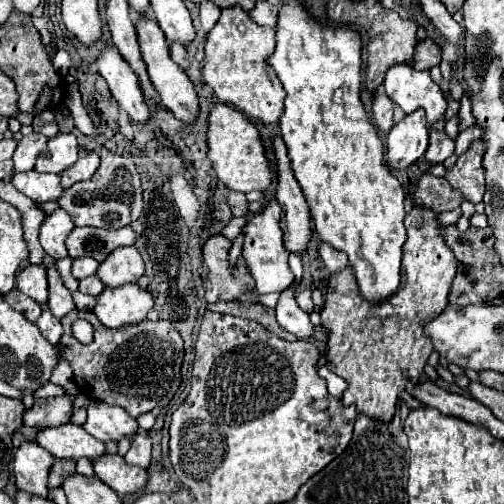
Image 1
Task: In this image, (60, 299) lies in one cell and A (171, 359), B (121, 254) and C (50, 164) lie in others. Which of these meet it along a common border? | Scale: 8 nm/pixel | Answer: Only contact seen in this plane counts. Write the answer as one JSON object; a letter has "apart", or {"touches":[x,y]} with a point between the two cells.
{"A":{"touches":[67,314]},"B":"apart","C":"apart"}

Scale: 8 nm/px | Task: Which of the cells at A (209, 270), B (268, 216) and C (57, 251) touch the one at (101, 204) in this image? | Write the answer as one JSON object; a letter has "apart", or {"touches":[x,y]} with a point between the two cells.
{"A":"apart","B":"apart","C":{"touches":[69,215]}}

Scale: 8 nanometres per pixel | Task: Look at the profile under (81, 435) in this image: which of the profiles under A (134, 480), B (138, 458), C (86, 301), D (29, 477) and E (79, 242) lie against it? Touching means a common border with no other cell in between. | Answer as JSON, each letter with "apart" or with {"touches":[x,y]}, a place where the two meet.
{"A":{"touches":[99,457]},"B":"apart","C":"apart","D":{"touches":[46,449]},"E":"apart"}

